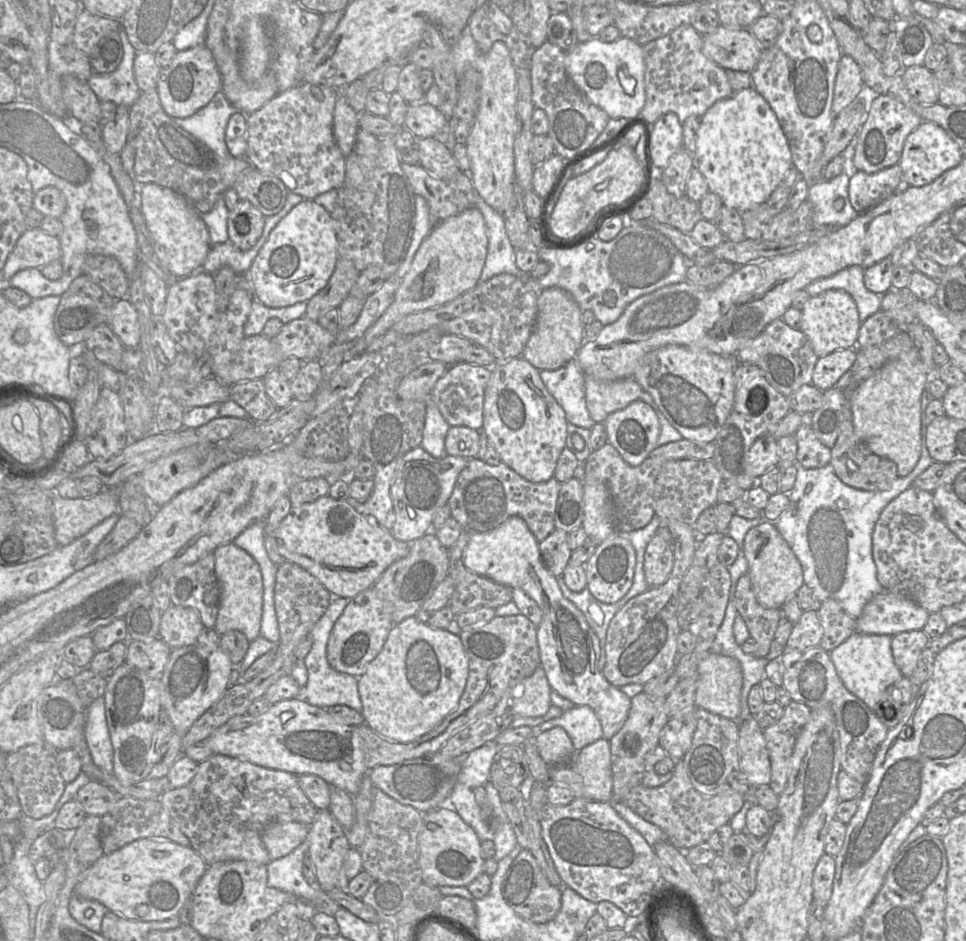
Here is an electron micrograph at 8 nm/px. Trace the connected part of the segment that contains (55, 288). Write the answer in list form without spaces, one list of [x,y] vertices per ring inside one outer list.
[[[27,268],[18,271],[8,282],[9,286],[25,291],[32,299],[47,296],[62,296],[69,291],[69,282],[57,284],[57,281],[47,279],[38,268]]]

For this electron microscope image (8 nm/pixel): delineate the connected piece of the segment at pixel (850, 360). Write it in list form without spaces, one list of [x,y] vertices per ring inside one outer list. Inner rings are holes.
[[[856,347],[836,350],[818,358],[813,374],[812,384],[822,392],[832,388],[840,377],[849,371],[856,360]]]

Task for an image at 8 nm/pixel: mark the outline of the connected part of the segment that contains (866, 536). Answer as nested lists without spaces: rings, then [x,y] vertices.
[[[921,401],[922,404],[922,415],[921,415],[921,420],[922,420],[922,429],[921,429],[921,455],[920,458],[914,467],[914,469],[906,476],[906,477],[897,477],[892,485],[890,486],[889,489],[884,490],[884,491],[864,491],[864,490],[859,490],[855,489],[853,487],[850,487],[846,484],[844,484],[834,473],[833,467],[829,465],[829,463],[821,468],[815,468],[815,469],[806,469],[803,466],[796,464],[797,465],[797,473],[796,473],[796,479],[794,486],[792,490],[788,493],[788,499],[789,499],[789,504],[787,505],[787,508],[784,510],[784,512],[780,515],[780,517],[777,520],[774,521],[766,521],[766,522],[771,522],[773,523],[777,530],[780,532],[781,536],[784,538],[784,540],[788,543],[790,548],[792,549],[793,553],[799,560],[801,567],[802,567],[802,572],[803,572],[803,582],[805,585],[807,585],[811,591],[814,599],[818,601],[818,603],[822,603],[823,601],[827,599],[834,599],[837,601],[844,611],[857,620],[859,616],[862,613],[862,610],[864,606],[877,594],[881,593],[883,590],[882,586],[877,580],[877,569],[876,565],[873,560],[873,554],[872,554],[872,535],[873,535],[873,530],[875,527],[875,524],[877,520],[880,517],[881,512],[883,509],[894,499],[896,498],[899,494],[901,494],[903,491],[906,489],[912,487],[913,481],[918,477],[922,472],[924,472],[931,464],[933,459],[930,457],[930,454],[926,448],[925,442],[922,439],[922,431],[923,431],[923,425],[927,425],[926,422],[926,414],[923,414],[923,401]]]

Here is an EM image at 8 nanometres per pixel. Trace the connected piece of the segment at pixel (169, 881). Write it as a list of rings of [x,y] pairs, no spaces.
[[[165,837],[141,838],[101,856],[83,875],[75,887],[74,894],[87,900],[98,901],[109,911],[128,920],[165,921],[178,916],[186,900],[193,895],[207,867],[202,857],[191,846],[182,846]]]

